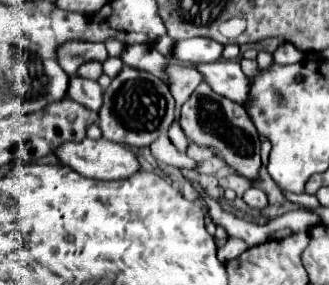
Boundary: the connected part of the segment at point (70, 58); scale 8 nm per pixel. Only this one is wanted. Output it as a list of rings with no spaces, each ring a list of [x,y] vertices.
[[[68,40],[56,50],[56,60],[64,68],[68,76],[72,76],[78,66],[86,60],[100,60],[108,58],[106,46],[102,42],[86,42],[86,40]]]

